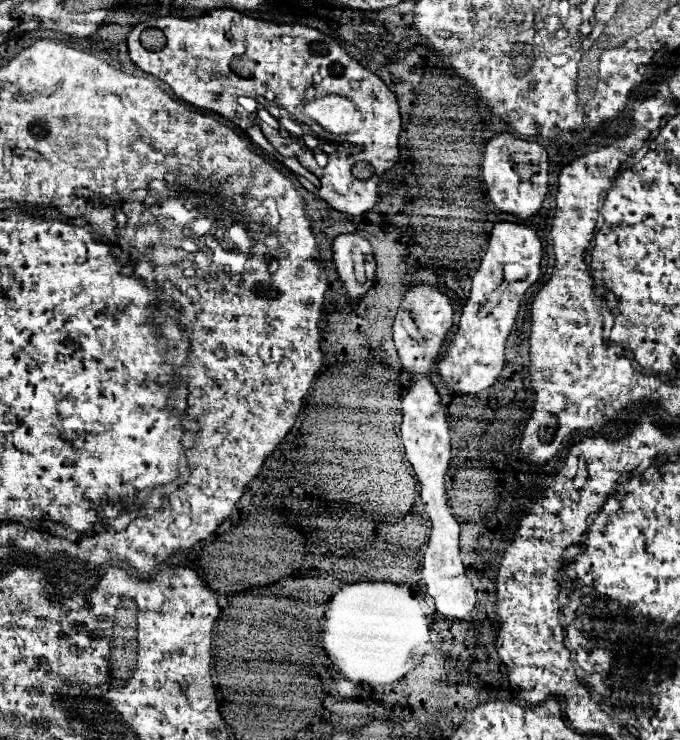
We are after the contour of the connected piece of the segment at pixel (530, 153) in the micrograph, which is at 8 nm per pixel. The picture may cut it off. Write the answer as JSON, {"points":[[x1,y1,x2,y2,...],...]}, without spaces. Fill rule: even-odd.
{"points":[[501,132,501,134,495,134,487,144,485,144,485,158,483,158,483,180,487,184,487,190,489,190,489,198,493,200,493,204,503,210,503,212,511,212,511,214,517,214,519,218,529,218,533,216,539,208,548,193,549,178,548,178,548,154,543,148,539,146,537,142,531,142,531,140,523,140,515,134,509,134,509,132],[510,158,516,163,516,160,523,162,523,160,529,160,529,162,536,163,538,159,545,160,543,168,539,172,535,172,529,180,521,180,521,176,515,172,515,168,511,166]]}

